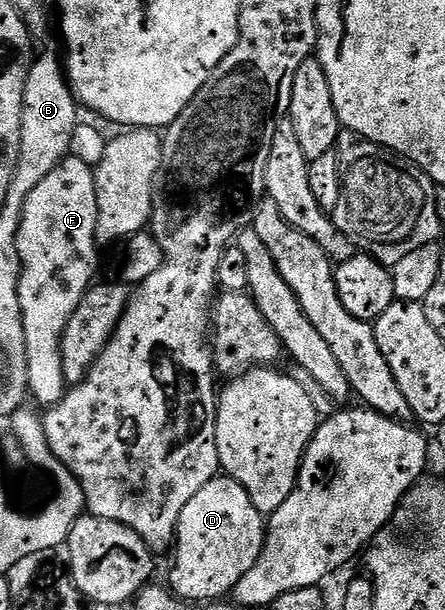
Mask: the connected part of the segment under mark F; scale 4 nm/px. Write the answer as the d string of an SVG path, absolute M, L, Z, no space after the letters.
M66 156L31 190L21 208L21 225L17 235L17 253L21 263L21 277L17 287L19 310L25 339L25 358L23 379L28 395L34 396L41 406L57 404L65 396L67 385L63 378L61 358L61 338L63 330L75 306L84 298L94 283L97 272L97 191L95 190L94 169L79 158Z

